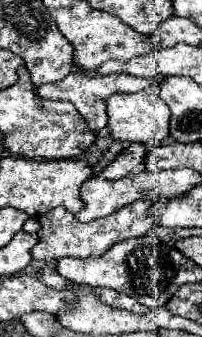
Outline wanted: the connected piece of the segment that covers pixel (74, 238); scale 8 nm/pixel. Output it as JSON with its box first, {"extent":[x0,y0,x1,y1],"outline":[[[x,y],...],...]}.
{"extent":[32,200,160,260],"outline":[[[142,200],[142,202],[132,202],[130,206],[124,206],[122,210],[102,218],[102,220],[92,220],[92,222],[80,222],[74,218],[72,212],[64,210],[64,208],[54,208],[50,212],[46,212],[44,216],[40,216],[40,240],[32,250],[32,256],[36,260],[60,260],[64,256],[70,258],[98,258],[102,256],[110,246],[128,240],[128,238],[136,238],[136,236],[144,236],[150,228],[158,226],[160,220],[152,214],[148,214],[150,202]]]}

